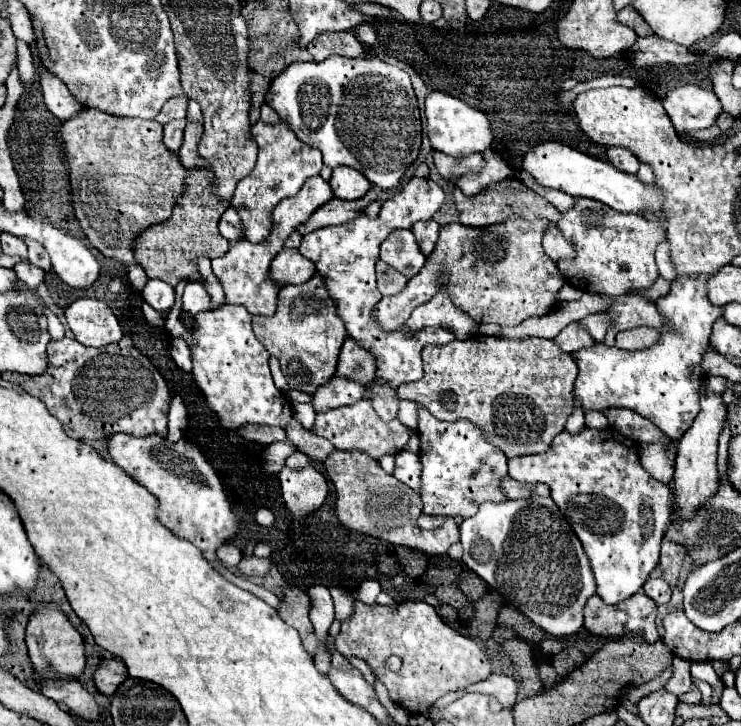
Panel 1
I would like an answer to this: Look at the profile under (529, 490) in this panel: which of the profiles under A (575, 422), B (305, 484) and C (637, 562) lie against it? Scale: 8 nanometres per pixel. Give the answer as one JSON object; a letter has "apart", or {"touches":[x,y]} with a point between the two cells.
{"A":"apart","B":"apart","C":{"touches":[531,483]}}

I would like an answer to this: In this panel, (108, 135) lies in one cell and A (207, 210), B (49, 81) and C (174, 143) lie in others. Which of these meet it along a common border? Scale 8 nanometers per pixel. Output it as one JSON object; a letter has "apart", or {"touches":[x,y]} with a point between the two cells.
{"A":{"touches":[160,221]},"B":{"touches":[74,115]},"C":{"touches":[165,145]}}

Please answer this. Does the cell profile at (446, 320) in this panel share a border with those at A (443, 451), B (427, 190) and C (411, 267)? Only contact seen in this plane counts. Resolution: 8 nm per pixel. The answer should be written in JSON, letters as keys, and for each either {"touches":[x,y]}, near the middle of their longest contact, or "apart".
{"A":"apart","B":{"touches":[431,326]},"C":"apart"}

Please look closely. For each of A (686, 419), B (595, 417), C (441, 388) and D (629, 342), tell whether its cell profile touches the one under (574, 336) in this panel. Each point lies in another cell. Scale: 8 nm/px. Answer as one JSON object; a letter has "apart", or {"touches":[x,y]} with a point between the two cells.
{"A":{"touches":[583,348]},"B":"apart","C":{"touches":[561,348]},"D":"apart"}

